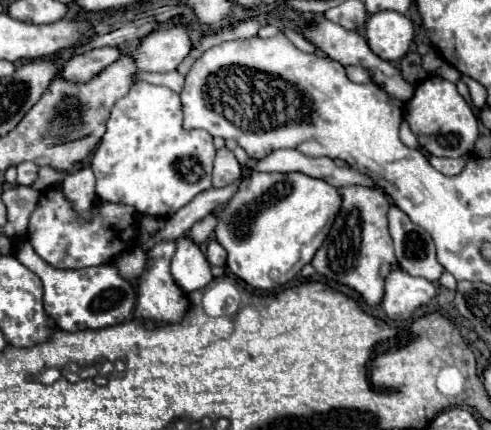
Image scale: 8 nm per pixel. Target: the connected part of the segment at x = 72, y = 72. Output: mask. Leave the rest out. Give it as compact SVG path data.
M107 46L107 48L95 48L83 54L73 56L65 68L63 68L63 78L73 80L73 82L85 82L99 74L103 68L113 64L121 56L121 50L117 46Z

